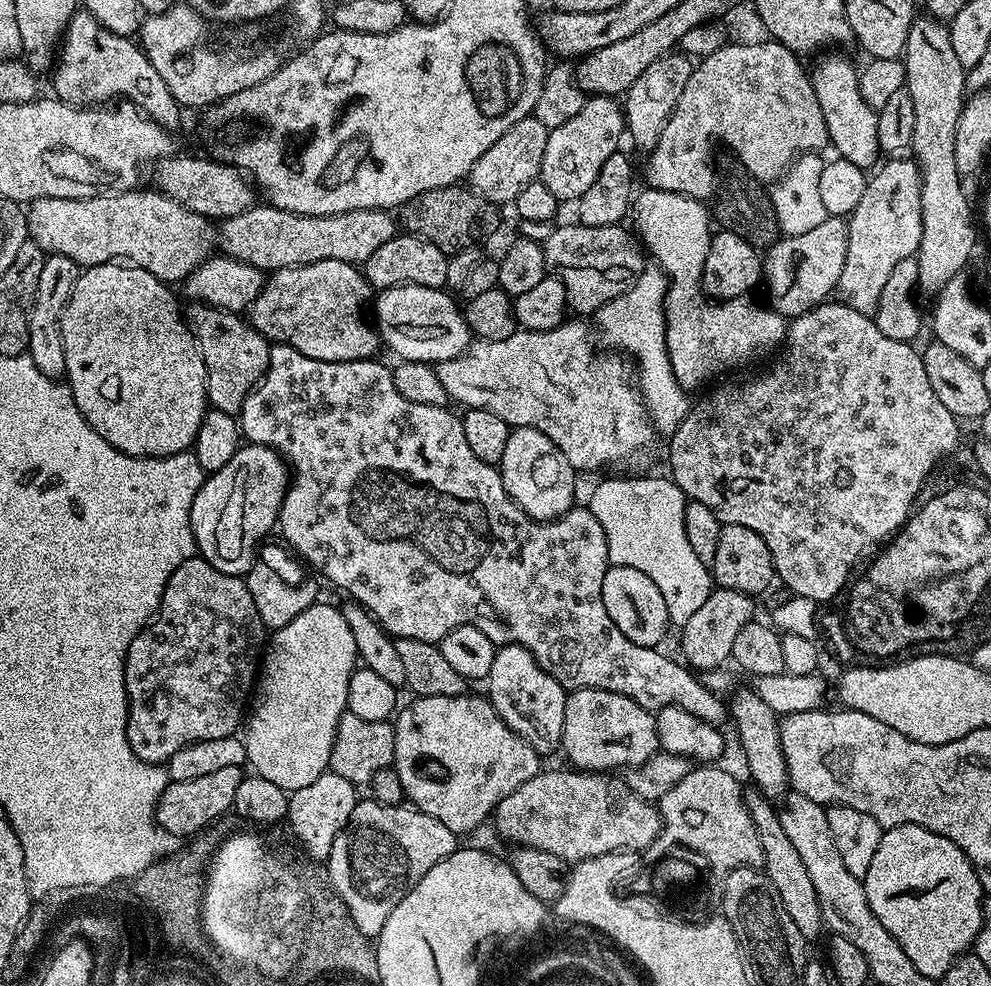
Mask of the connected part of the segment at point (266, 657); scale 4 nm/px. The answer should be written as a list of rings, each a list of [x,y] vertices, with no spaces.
[[[323,602],[311,604],[309,608],[302,610],[302,614],[298,614],[298,618],[294,618],[294,622],[286,622],[286,626],[275,629],[271,633],[270,639],[266,644],[266,651],[262,656],[262,667],[258,672],[258,683],[255,685],[254,695],[250,700],[250,711],[246,716],[246,727],[242,732],[242,739],[248,755],[247,763],[256,767],[253,768],[255,775],[274,782],[274,786],[278,786],[283,792],[291,794],[302,790],[302,786],[310,786],[310,782],[314,782],[314,778],[318,778],[322,773],[329,771],[328,763],[330,762],[330,754],[332,753],[334,738],[338,730],[338,722],[344,717],[348,707],[350,678],[357,667],[358,657],[354,646],[354,634],[350,632],[350,626],[346,624],[343,611],[339,607],[335,608],[332,604],[323,604]]]

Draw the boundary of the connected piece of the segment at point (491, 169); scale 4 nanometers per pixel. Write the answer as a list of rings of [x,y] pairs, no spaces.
[[[534,114],[522,118],[522,122],[514,122],[514,126],[510,126],[510,130],[506,130],[506,134],[502,134],[502,138],[498,138],[498,142],[494,142],[494,146],[490,146],[490,150],[486,150],[486,154],[482,154],[469,170],[466,180],[472,191],[489,200],[493,206],[501,206],[507,200],[508,203],[515,201],[522,186],[539,177],[549,131]]]

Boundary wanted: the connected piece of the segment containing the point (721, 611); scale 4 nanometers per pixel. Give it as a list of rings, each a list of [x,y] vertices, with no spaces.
[[[717,587],[712,595],[706,598],[706,602],[702,602],[700,609],[679,629],[679,655],[696,670],[723,669],[724,663],[727,665],[732,659],[734,638],[738,638],[738,630],[753,623],[752,600],[753,597],[747,592]]]

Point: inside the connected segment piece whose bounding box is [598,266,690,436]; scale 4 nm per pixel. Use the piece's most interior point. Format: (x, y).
(634, 322)

